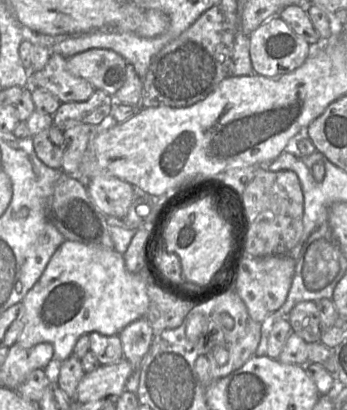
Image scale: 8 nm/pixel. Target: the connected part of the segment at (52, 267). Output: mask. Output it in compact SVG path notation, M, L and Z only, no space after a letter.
M64 241L55 251L37 283L22 300L23 327L17 343L23 348L32 348L40 343L49 343L54 350L53 359L43 369L52 384L57 384L61 363L69 358L77 340L92 332L103 336L119 335L131 323L145 318L149 307L148 279L145 274L130 273L123 255L114 250L88 246L77 241Z

